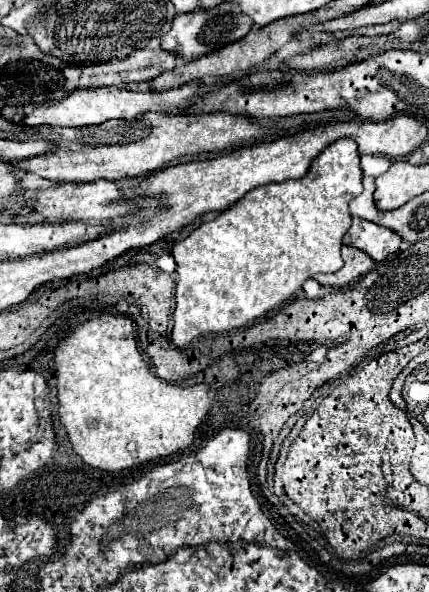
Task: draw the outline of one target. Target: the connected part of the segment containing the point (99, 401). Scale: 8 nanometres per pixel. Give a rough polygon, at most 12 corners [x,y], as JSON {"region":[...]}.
{"region":[[100,315],[56,347],[58,415],[116,473],[194,441],[206,383],[150,371],[134,321]]}

